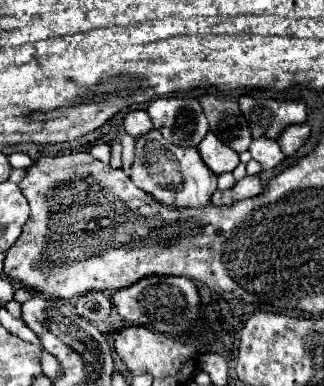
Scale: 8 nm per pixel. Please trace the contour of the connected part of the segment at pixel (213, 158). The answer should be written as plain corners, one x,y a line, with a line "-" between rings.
207,134
207,138
203,138
203,142
197,146
203,162
215,172
215,174
223,174
223,172
233,172
235,166
239,164
239,154
235,150
231,150
229,146
225,146
223,142
219,142
219,138
215,138
215,134

